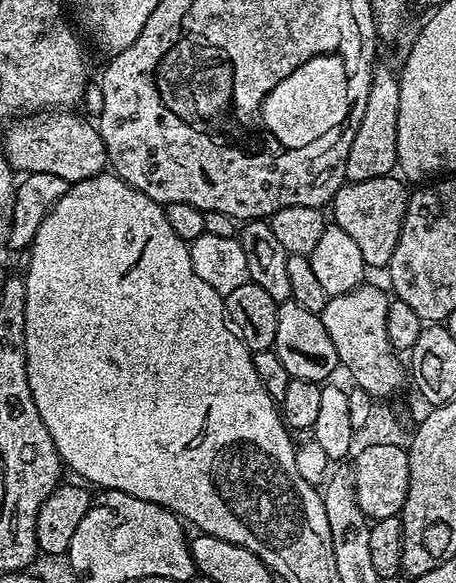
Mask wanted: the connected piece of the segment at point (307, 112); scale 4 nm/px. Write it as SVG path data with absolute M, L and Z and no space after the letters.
M337 53L309 59L268 93L261 105L260 122L282 148L298 149L315 142L332 127L345 121L349 110L348 74L344 61Z

